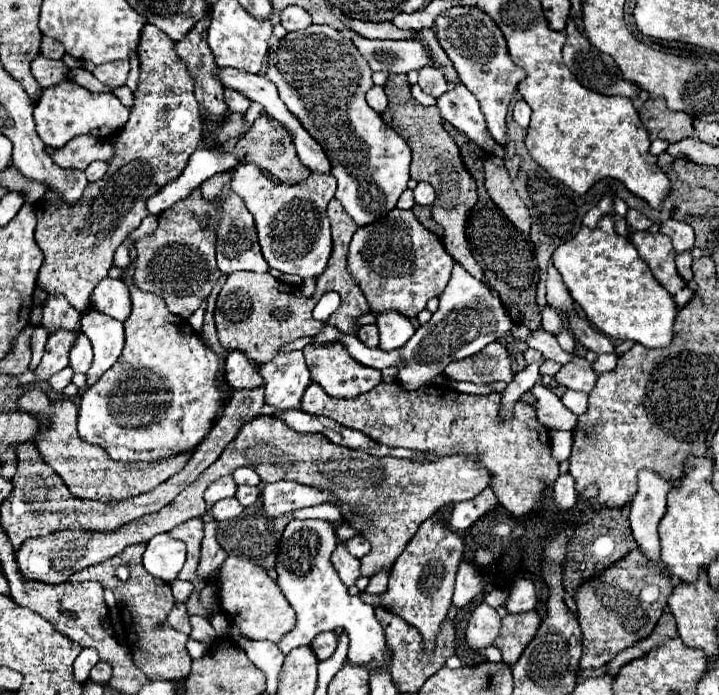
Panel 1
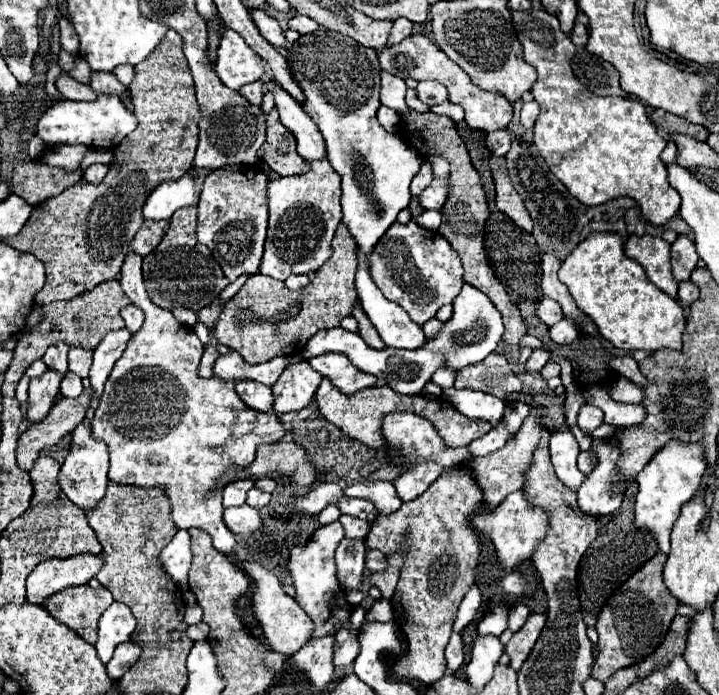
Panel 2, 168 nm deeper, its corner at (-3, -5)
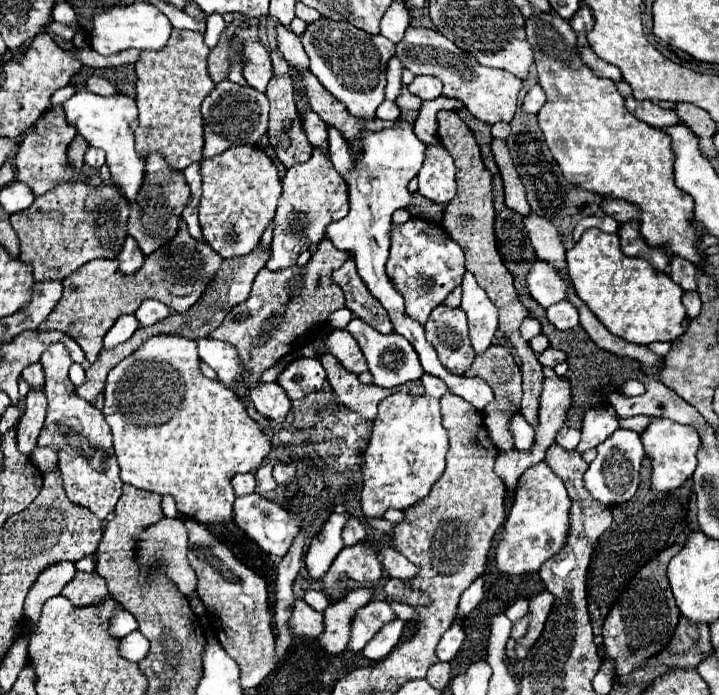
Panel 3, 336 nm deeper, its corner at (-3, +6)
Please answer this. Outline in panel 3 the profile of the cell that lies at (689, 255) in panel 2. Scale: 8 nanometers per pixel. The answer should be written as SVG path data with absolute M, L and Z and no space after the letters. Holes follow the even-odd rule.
M672 258L670 260L670 278L676 284L680 284L684 288L684 292L696 292L698 290L696 272L698 272L698 268L684 258Z

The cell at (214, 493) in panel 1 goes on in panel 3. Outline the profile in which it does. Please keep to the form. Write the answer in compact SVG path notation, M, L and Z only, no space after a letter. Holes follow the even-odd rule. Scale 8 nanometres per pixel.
M236 474L232 478L232 486L234 486L234 494L236 496L244 496L244 494L252 494L256 490L256 480L254 474Z

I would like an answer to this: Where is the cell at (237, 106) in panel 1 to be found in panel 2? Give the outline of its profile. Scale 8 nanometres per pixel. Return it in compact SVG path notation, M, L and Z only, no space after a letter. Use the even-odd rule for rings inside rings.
M254 81L254 83L248 83L244 87L240 87L238 91L248 103L252 105L260 105L262 103L262 95L264 95L264 89L262 89L262 81Z

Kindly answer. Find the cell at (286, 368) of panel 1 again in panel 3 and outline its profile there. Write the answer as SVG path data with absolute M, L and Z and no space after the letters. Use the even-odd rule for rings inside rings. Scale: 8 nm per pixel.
M298 358L278 376L278 384L286 390L290 400L298 400L310 392L318 392L324 382L326 372L318 358Z

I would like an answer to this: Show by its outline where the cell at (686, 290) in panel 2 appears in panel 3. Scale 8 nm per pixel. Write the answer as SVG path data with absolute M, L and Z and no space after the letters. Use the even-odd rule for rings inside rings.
M686 292L684 298L682 298L682 302L684 302L684 306L686 306L686 312L688 312L688 318L690 318L690 320L700 314L700 296L698 296L696 292L692 292L692 294Z

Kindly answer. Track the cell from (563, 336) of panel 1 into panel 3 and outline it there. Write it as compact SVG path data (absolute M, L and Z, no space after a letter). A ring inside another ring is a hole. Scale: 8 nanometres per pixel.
M562 300L554 306L550 306L546 312L548 312L548 320L558 330L568 330L568 328L574 328L578 324L578 310L568 300Z

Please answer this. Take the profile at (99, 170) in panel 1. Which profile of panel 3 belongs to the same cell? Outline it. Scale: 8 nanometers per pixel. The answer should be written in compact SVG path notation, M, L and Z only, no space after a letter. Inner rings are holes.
M88 148L86 156L84 156L84 162L86 166L92 166L92 168L102 168L104 166L104 152L98 150L98 148Z

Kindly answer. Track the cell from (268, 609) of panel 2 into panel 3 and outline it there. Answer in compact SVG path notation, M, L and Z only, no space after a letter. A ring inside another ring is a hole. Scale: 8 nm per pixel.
M298 600L292 612L290 630L294 636L308 636L316 638L324 632L324 614L310 608L304 600Z

